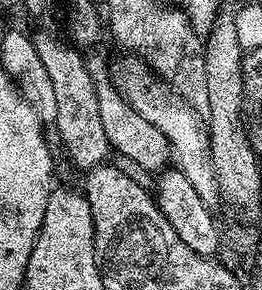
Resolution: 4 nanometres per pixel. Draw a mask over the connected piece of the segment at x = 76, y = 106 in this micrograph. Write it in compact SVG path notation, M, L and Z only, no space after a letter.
M35 39L36 54L48 70L48 79L52 81L52 90L56 93L56 118L53 127L58 128L58 136L70 155L70 160L81 170L89 170L107 163L112 149L108 134L104 134L104 125L100 122L100 102L96 102L96 86L90 73L90 65L73 43L62 40Z

